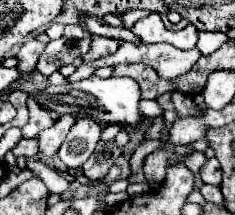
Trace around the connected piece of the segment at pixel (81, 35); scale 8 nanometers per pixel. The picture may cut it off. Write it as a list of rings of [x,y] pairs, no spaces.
[[[66,26],[62,38],[48,42],[42,52],[36,70],[44,76],[56,72],[62,64],[72,64],[74,58],[82,58],[92,46],[92,34],[82,26]]]

